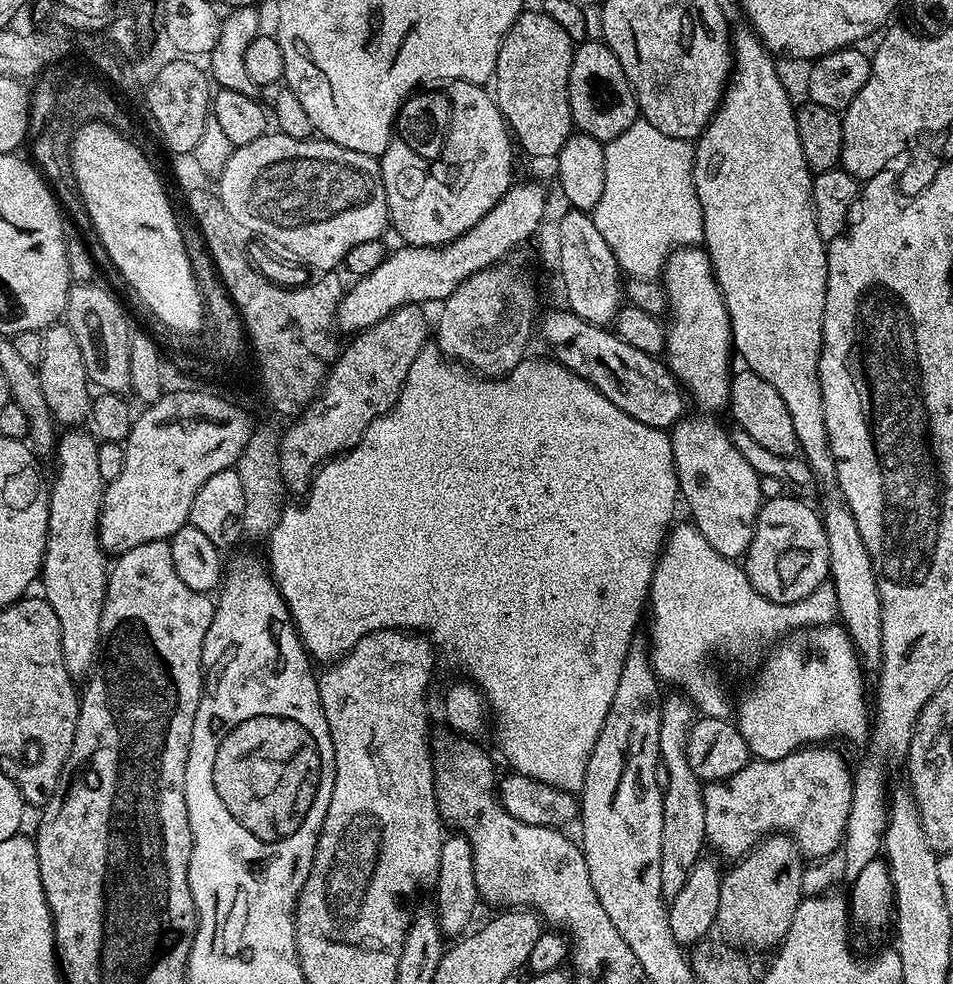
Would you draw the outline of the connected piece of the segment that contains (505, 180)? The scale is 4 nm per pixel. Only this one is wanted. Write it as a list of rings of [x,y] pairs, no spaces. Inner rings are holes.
[[[453,80],[447,85],[446,95],[451,108],[451,120],[448,123],[443,155],[456,156],[452,160],[456,172],[450,165],[442,164],[443,162],[429,163],[427,159],[416,154],[406,141],[399,138],[393,138],[390,146],[386,146],[386,150],[378,158],[386,190],[391,231],[393,233],[396,231],[404,239],[401,241],[413,248],[438,248],[441,244],[449,244],[454,238],[466,234],[470,226],[477,224],[514,183],[512,177],[514,140],[500,107],[496,105],[493,93],[487,87],[478,84]]]

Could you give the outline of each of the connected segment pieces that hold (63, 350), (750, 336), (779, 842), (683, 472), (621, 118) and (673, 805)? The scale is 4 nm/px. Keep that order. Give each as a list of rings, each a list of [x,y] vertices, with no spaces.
[[[57,322],[42,332],[42,358],[38,365],[40,381],[42,382],[42,395],[46,398],[46,406],[50,406],[52,418],[60,426],[80,426],[87,421],[90,407],[90,381],[86,362],[82,362],[82,350],[78,347],[78,338],[74,338],[74,330],[66,322]]]
[[[743,26],[731,33],[732,50],[734,59],[732,62],[732,74],[728,77],[728,86],[724,90],[724,96],[720,100],[720,107],[712,115],[710,123],[704,127],[704,133],[697,136],[694,141],[696,153],[694,154],[694,190],[698,190],[698,202],[702,206],[702,218],[704,219],[703,247],[706,249],[712,269],[716,275],[716,281],[720,287],[722,298],[726,302],[728,317],[732,323],[732,347],[735,355],[745,360],[747,371],[757,372],[778,394],[782,402],[786,402],[786,410],[790,410],[790,422],[794,422],[794,434],[802,458],[812,467],[821,481],[831,481],[836,474],[836,463],[832,457],[832,451],[828,445],[826,434],[826,418],[822,410],[822,386],[820,385],[820,351],[822,350],[822,322],[824,321],[824,307],[826,306],[826,278],[828,277],[828,250],[826,241],[820,236],[816,225],[816,209],[812,207],[812,182],[814,173],[806,162],[806,154],[802,154],[802,141],[798,138],[798,122],[796,121],[796,108],[780,81],[780,72],[776,69],[777,61],[773,53],[769,52],[760,43],[759,36],[751,27]]]
[[[787,834],[764,837],[755,848],[741,856],[720,878],[716,928],[727,943],[741,949],[775,949],[786,938],[794,910],[804,896],[802,876],[806,867],[796,841]]]
[[[691,416],[681,420],[670,432],[683,503],[688,503],[692,511],[691,523],[718,554],[743,557],[752,545],[760,513],[762,477],[734,450],[725,425],[715,424],[704,416]]]
[[[586,39],[575,45],[568,79],[568,101],[575,131],[590,134],[590,138],[598,138],[601,142],[618,138],[622,130],[630,130],[632,123],[638,119],[636,95],[626,78],[626,70],[622,70],[622,62],[618,62],[614,50],[610,50],[603,39]]]
[[[672,692],[660,701],[662,706],[662,730],[658,730],[660,739],[660,762],[666,766],[670,774],[670,783],[662,790],[664,794],[664,809],[662,810],[662,894],[671,898],[686,886],[688,871],[702,859],[703,848],[706,848],[706,810],[704,809],[704,790],[702,782],[690,768],[686,746],[688,745],[688,732],[698,719],[696,705],[687,696],[679,696]]]

